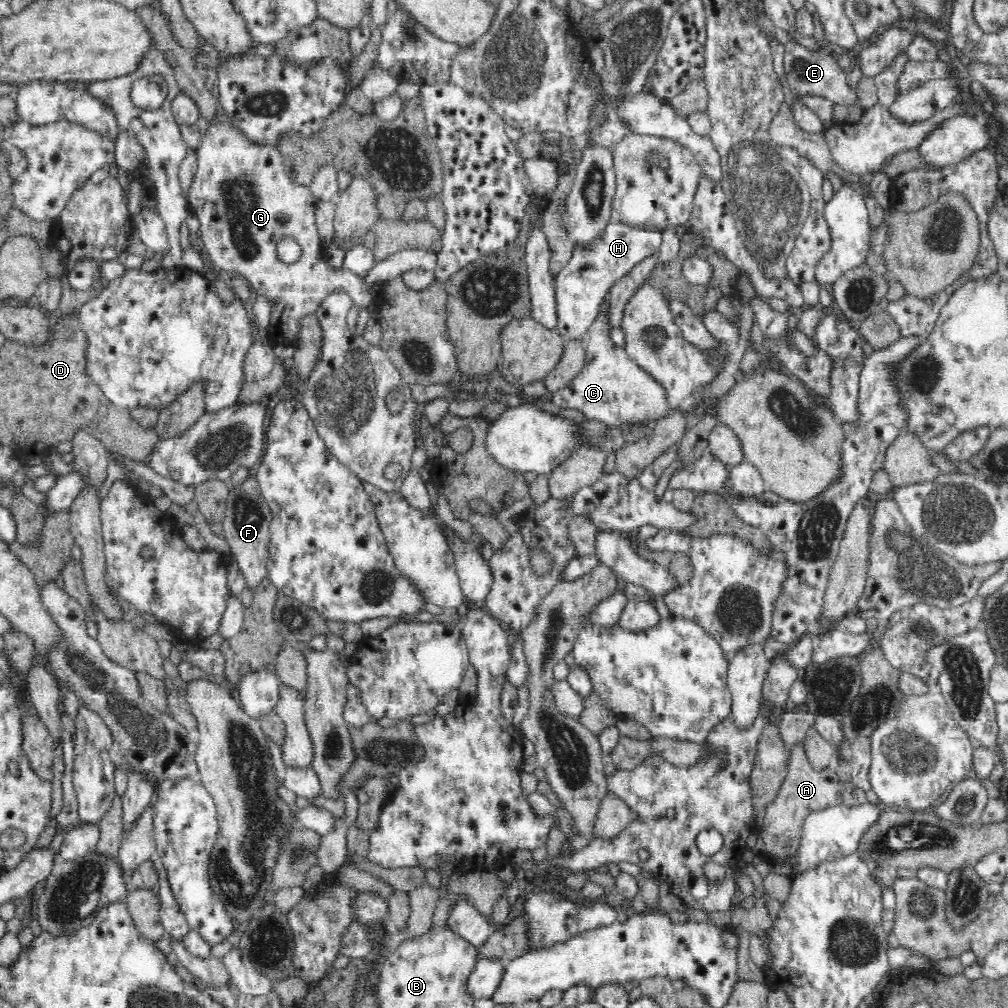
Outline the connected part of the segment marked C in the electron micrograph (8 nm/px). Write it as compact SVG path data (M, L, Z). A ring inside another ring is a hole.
M608 300L584 340L585 363L580 374L570 382L570 386L562 388L549 398L560 408L579 411L585 419L601 422L606 426L618 429L625 426L629 430L653 428L675 410L670 405L668 391L665 385L646 372L646 368L612 342L607 314Z

